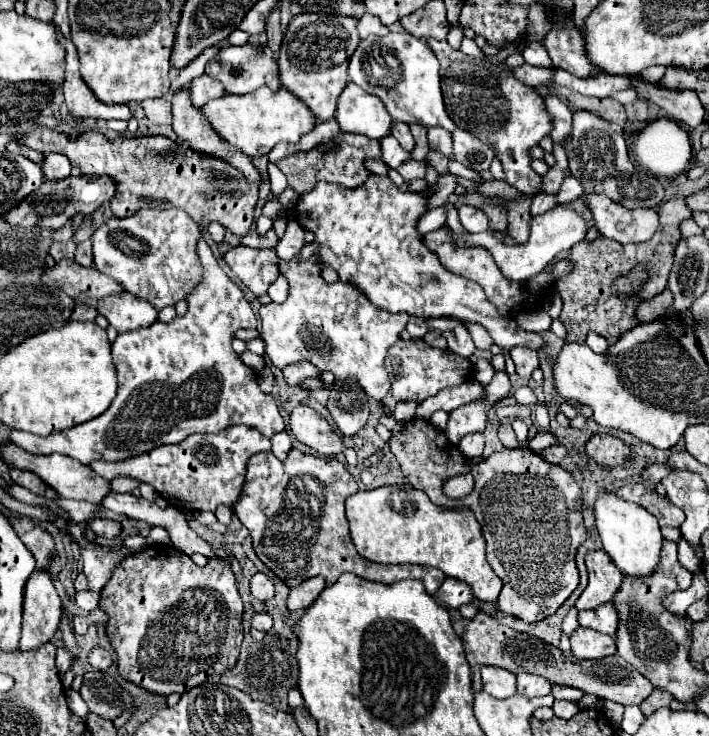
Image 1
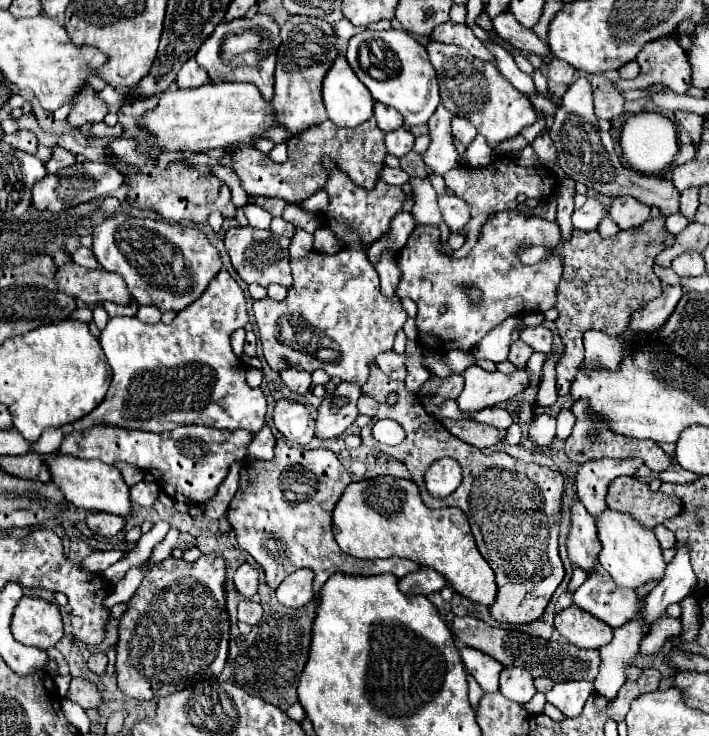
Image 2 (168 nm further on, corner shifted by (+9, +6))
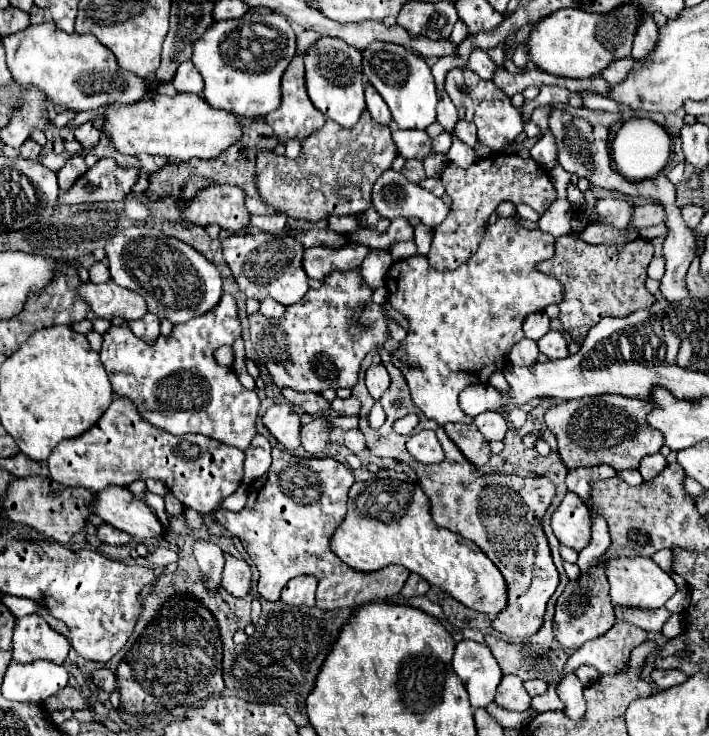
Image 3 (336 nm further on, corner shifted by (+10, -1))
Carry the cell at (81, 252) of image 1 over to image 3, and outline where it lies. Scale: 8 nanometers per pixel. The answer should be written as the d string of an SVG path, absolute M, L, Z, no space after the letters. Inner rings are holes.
M104 261L94 263L94 267L90 269L90 281L92 283L106 283L110 279L110 269Z

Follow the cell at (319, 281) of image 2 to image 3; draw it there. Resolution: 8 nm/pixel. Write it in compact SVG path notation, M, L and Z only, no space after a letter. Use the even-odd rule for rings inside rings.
M354 269L352 273L332 273L324 285L320 281L310 281L308 293L294 305L288 307L288 317L282 317L280 321L268 319L262 313L250 315L250 341L256 347L258 361L266 365L274 385L280 389L290 387L294 391L314 391L322 393L324 389L338 389L356 385L360 363L366 357L366 353L376 351L388 337L388 327L384 323L384 307L372 303L372 291L364 289L360 285L360 271Z

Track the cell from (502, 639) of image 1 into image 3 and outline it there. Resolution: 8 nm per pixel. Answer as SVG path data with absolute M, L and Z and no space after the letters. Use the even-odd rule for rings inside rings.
M486 635L486 645L496 657L504 675L516 675L522 681L542 679L558 681L566 663L566 653L536 643L508 643L494 635Z

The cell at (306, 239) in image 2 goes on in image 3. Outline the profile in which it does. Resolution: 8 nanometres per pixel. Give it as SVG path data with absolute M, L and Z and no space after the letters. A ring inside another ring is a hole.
M348 243L342 249L328 249L328 247L312 247L304 253L304 271L310 279L324 281L332 271L346 273L350 269L358 269L370 247L360 243Z

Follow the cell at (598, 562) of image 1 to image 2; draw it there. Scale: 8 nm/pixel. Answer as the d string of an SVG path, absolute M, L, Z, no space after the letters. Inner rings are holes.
M575 502L571 510L573 510L573 526L567 536L569 560L571 564L585 570L587 576L591 576L599 564L601 554L601 542L595 530L595 518L585 510L581 502Z

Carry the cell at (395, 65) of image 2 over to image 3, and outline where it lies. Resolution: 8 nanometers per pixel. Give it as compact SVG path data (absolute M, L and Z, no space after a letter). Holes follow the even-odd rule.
M376 43L362 51L364 57L364 79L376 87L376 91L384 97L390 107L392 121L398 129L426 129L436 121L436 105L438 95L434 87L434 77L426 61L412 53L410 49L402 49L400 45Z

